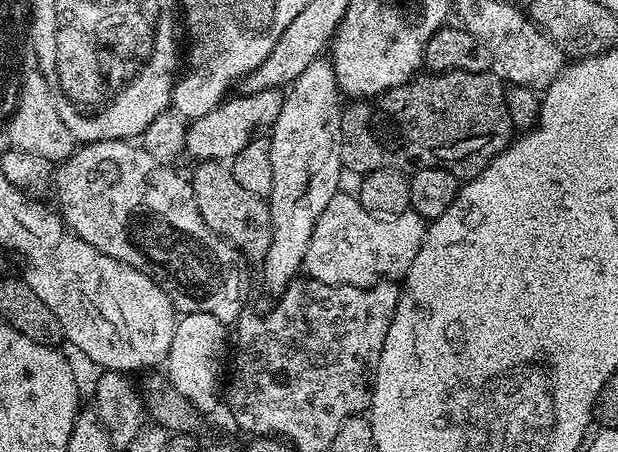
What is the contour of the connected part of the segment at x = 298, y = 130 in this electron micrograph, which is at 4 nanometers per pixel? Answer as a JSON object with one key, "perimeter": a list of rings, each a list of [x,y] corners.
{"perimeter":[[[318,57],[311,61],[302,75],[292,82],[288,91],[281,100],[277,120],[271,124],[273,135],[268,136],[271,149],[271,193],[267,197],[267,202],[273,236],[269,247],[263,253],[265,264],[261,267],[261,279],[267,286],[277,287],[276,289],[283,289],[298,278],[305,261],[307,245],[311,241],[315,221],[321,216],[323,209],[327,209],[329,202],[339,194],[340,187],[337,186],[341,183],[341,171],[343,172],[341,162],[342,108],[337,107],[339,88],[334,77],[332,62],[325,57]]]}

